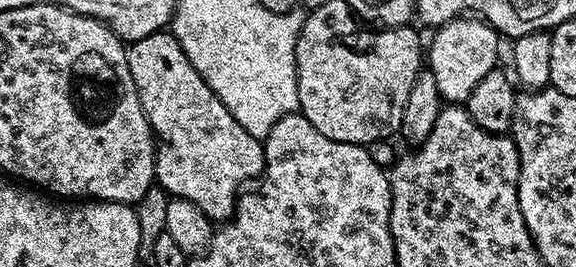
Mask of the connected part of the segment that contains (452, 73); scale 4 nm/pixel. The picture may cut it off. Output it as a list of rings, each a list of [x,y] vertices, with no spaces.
[[[460,16],[434,31],[435,39],[429,42],[429,69],[437,80],[437,92],[444,103],[466,103],[469,92],[477,88],[483,77],[496,69],[501,35],[478,16]]]

